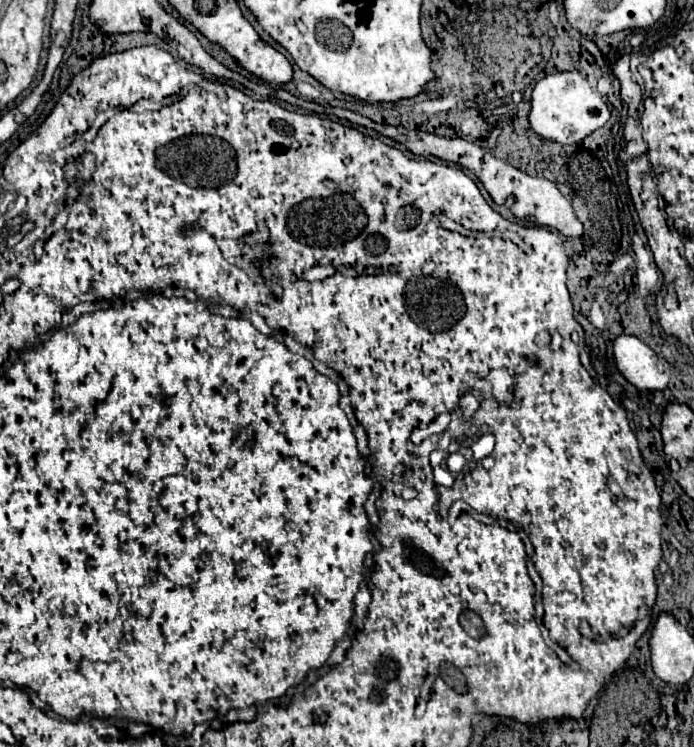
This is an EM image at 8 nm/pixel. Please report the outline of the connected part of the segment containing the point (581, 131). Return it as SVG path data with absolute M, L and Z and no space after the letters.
M555 72L537 82L531 100L529 124L545 140L559 144L577 144L609 122L609 108L579 72Z

